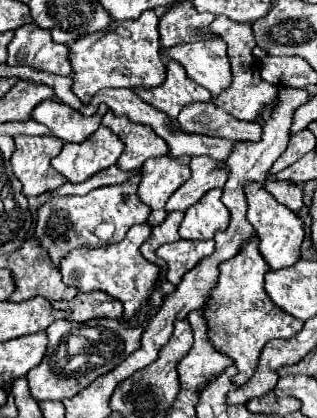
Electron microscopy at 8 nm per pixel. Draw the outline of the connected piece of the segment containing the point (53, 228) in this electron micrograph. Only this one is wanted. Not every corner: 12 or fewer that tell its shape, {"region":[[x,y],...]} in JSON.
{"region":[[140,176],[52,196],[34,236],[58,266],[72,248],[120,242],[150,208]]}

